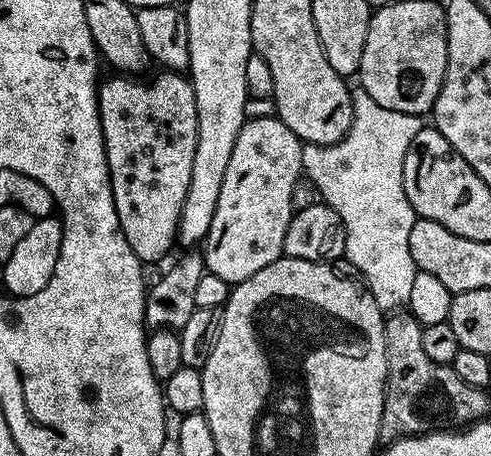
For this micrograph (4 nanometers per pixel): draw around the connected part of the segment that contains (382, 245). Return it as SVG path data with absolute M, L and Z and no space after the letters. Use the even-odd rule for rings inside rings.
M361 88L351 89L350 99L354 101L354 123L346 137L327 146L303 145L302 169L320 190L323 203L331 206L344 224L345 261L356 267L383 312L398 312L406 306L412 292L412 280L416 280L418 271L412 260L412 252L408 252L408 235L412 233L416 215L404 192L404 156L412 140L416 140L416 132L423 130L424 122L417 114L392 112L392 108L376 104L376 100L372 100L372 96Z

